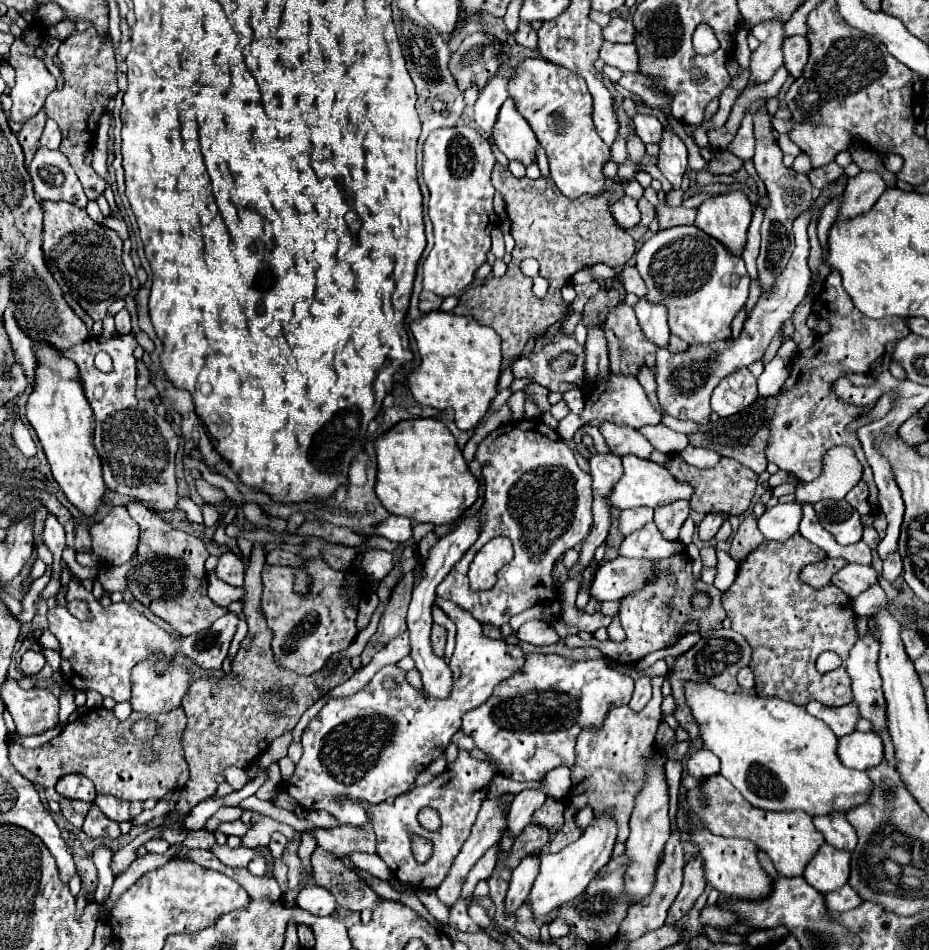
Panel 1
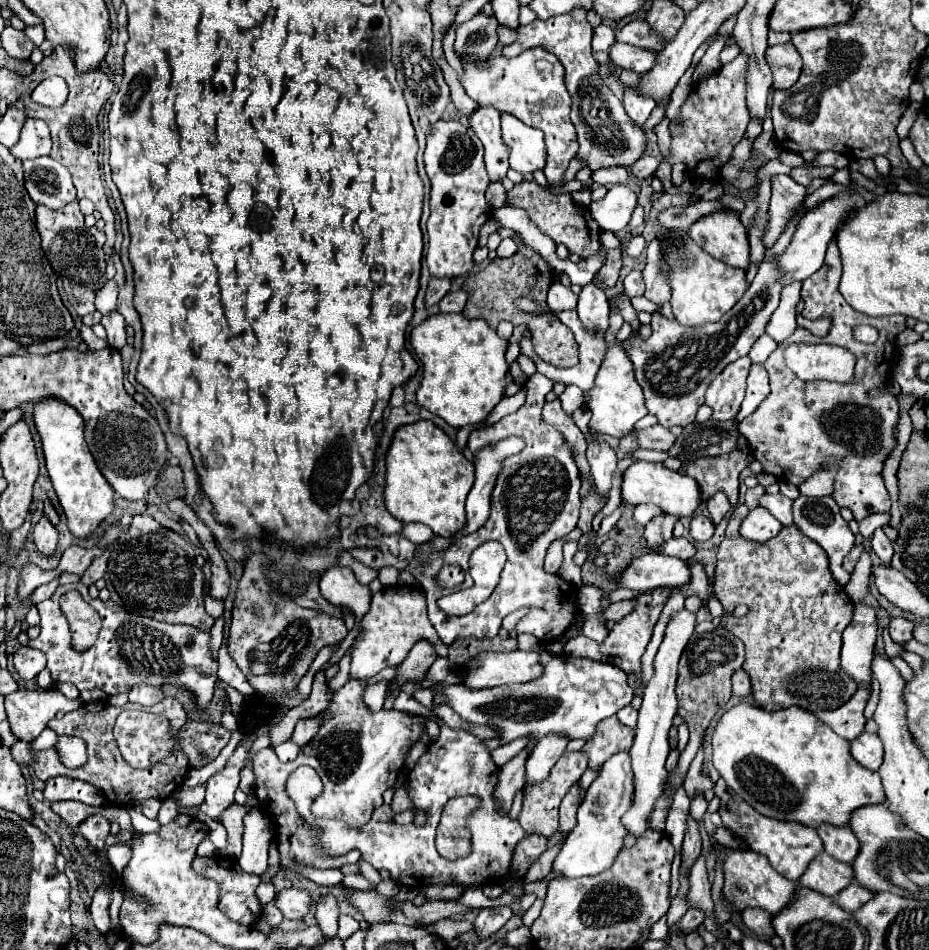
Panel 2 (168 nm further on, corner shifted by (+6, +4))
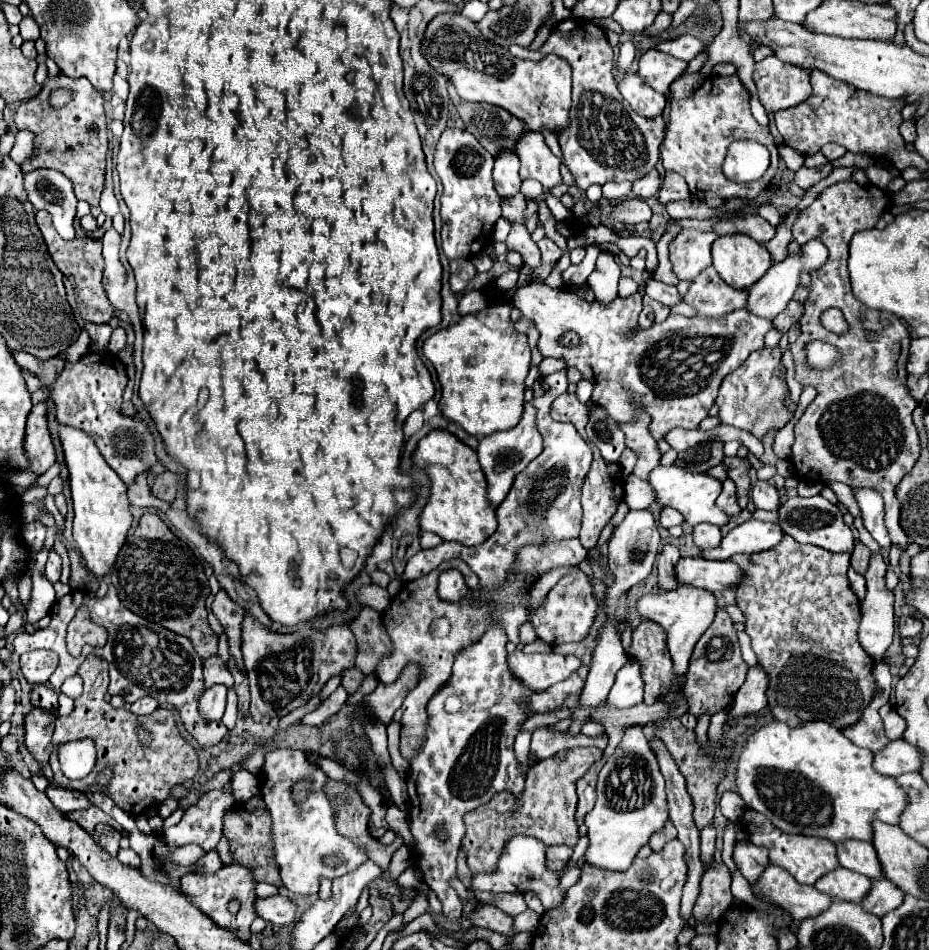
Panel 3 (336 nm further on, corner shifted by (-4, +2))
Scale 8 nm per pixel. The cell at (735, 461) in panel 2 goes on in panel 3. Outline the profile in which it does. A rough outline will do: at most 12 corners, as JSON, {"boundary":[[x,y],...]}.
{"boundary":[[739,457],[723,461],[737,487],[741,509],[749,503],[749,461]]}

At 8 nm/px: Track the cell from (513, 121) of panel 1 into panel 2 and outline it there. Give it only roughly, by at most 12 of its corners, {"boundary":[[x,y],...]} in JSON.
{"boundary":[[501,113],[511,169],[545,167],[545,143],[515,115]]}

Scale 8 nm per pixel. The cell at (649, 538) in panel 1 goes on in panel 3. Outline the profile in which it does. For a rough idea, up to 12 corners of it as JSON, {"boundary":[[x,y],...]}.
{"boundary":[[749,519],[731,529],[707,559],[761,553],[783,539],[777,523]]}

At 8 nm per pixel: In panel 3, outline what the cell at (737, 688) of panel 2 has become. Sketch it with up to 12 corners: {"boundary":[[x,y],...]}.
{"boundary":[[749,669],[729,717],[767,707],[767,673]]}

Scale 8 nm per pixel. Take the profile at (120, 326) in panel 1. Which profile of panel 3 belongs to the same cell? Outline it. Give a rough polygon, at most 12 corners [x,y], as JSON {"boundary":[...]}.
{"boundary":[[117,327],[107,351],[117,355],[125,347],[125,331]]}

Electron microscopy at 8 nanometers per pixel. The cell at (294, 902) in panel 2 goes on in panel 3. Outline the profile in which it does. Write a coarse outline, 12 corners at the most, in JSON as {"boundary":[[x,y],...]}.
{"boundary":[[281,895],[255,897],[255,913],[273,925],[293,925],[295,905]]}

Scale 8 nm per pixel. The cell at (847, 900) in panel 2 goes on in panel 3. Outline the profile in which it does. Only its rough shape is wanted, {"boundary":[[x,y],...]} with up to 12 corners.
{"boundary":[[889,879],[873,881],[861,907],[877,917],[903,903],[905,893]]}

